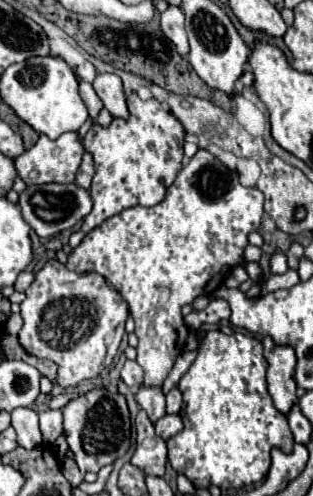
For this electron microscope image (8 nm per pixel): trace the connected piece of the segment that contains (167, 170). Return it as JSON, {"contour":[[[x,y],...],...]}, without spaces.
{"contour":[[[131,93],[127,97],[129,105],[129,119],[113,119],[109,127],[99,127],[93,123],[89,133],[83,139],[83,145],[89,153],[93,153],[95,159],[95,177],[91,183],[91,199],[93,199],[93,211],[89,217],[85,217],[81,229],[77,229],[69,245],[77,247],[85,233],[89,233],[93,227],[101,225],[105,219],[135,207],[153,207],[165,199],[167,189],[177,179],[177,173],[183,167],[183,143],[185,143],[185,127],[173,113],[165,111],[163,105],[157,99],[143,101],[137,93]]]}

